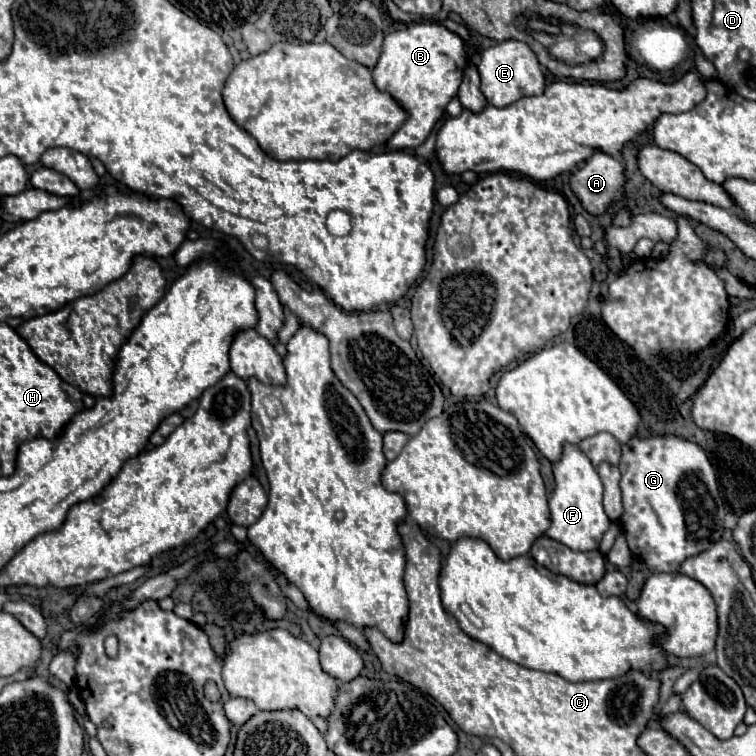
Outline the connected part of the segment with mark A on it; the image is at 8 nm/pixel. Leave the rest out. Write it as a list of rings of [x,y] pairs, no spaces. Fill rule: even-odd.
[[[596,152],[570,178],[572,192],[592,214],[602,214],[612,200],[620,198],[624,182],[622,164],[604,152]]]

